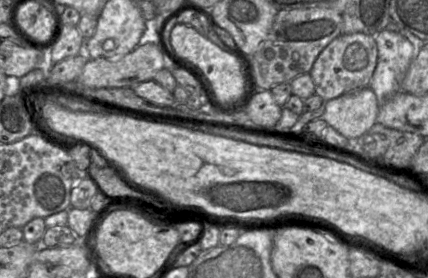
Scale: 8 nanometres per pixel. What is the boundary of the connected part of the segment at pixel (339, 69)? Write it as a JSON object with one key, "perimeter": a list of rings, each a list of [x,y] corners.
{"perimeter":[[[365,33],[341,34],[322,50],[309,72],[314,82],[315,94],[326,102],[369,87],[377,61],[378,49],[374,35]]]}

